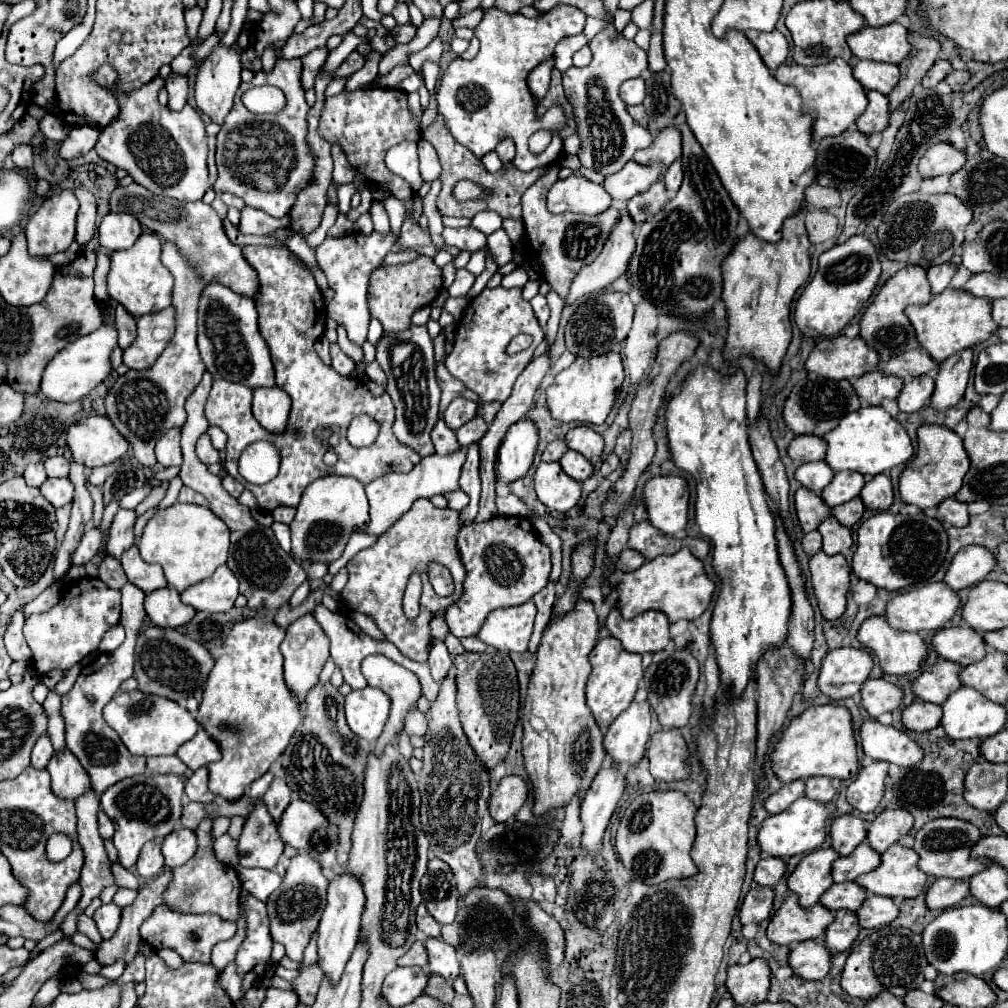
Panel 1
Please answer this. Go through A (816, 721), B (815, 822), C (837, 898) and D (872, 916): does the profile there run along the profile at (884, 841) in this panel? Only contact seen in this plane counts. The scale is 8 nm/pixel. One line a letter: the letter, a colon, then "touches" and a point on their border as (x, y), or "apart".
A: apart
B: apart
C: apart
D: apart

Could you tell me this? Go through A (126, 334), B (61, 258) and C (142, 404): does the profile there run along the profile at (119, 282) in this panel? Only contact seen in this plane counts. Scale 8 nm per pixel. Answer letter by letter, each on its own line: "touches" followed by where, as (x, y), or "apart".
A: touches (126, 310)
B: apart
C: touches (168, 270)

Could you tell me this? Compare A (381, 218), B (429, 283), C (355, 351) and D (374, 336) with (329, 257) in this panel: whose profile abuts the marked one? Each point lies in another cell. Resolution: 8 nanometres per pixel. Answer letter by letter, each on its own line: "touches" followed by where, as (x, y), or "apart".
A: touches (381, 232)
B: touches (368, 292)
C: touches (348, 336)
D: touches (368, 328)

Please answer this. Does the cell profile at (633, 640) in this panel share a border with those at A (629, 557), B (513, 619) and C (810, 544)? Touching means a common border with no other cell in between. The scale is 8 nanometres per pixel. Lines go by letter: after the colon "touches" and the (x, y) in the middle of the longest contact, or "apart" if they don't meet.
A: apart
B: apart
C: apart

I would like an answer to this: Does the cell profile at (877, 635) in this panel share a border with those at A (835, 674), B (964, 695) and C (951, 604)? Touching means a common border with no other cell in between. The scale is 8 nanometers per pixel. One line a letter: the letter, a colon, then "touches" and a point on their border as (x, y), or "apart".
A: touches (869, 650)
B: apart
C: touches (900, 629)

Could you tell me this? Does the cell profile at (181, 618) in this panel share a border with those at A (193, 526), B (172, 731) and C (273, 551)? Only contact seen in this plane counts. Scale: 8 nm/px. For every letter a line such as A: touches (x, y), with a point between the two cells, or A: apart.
A: touches (174, 589)
B: apart
C: apart

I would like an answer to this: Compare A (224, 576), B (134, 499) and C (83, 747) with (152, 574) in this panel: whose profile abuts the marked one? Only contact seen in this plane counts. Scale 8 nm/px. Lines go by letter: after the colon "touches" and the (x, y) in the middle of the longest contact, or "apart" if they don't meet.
A: apart
B: apart
C: touches (137, 587)

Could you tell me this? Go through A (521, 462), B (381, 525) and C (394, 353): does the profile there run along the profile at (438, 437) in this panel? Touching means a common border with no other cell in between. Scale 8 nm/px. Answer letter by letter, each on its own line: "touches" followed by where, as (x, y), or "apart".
A: apart
B: touches (447, 454)
C: touches (430, 434)

